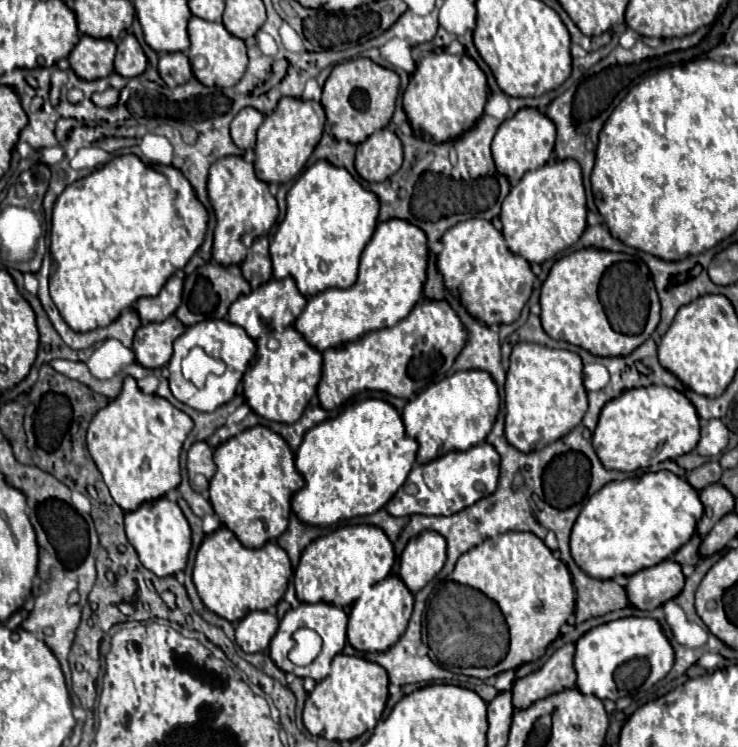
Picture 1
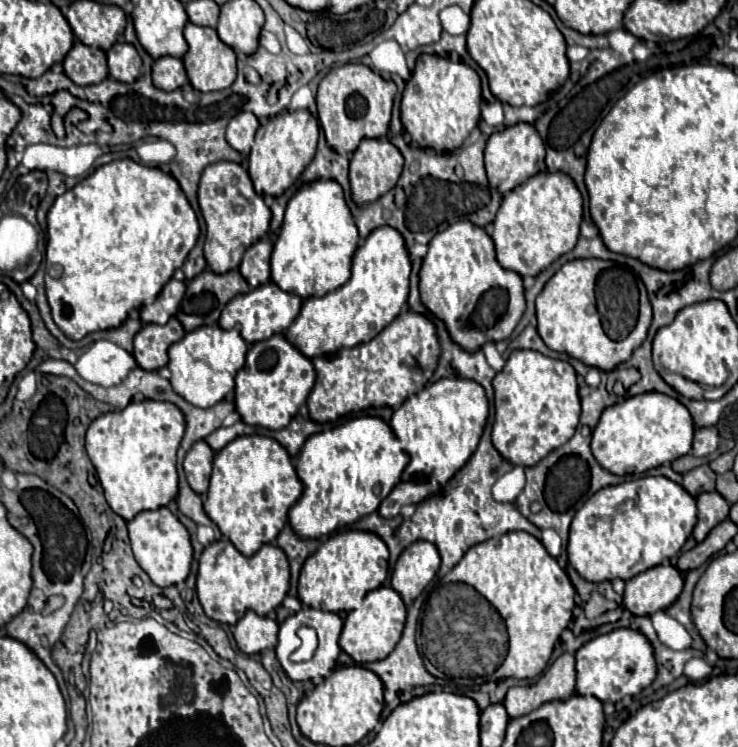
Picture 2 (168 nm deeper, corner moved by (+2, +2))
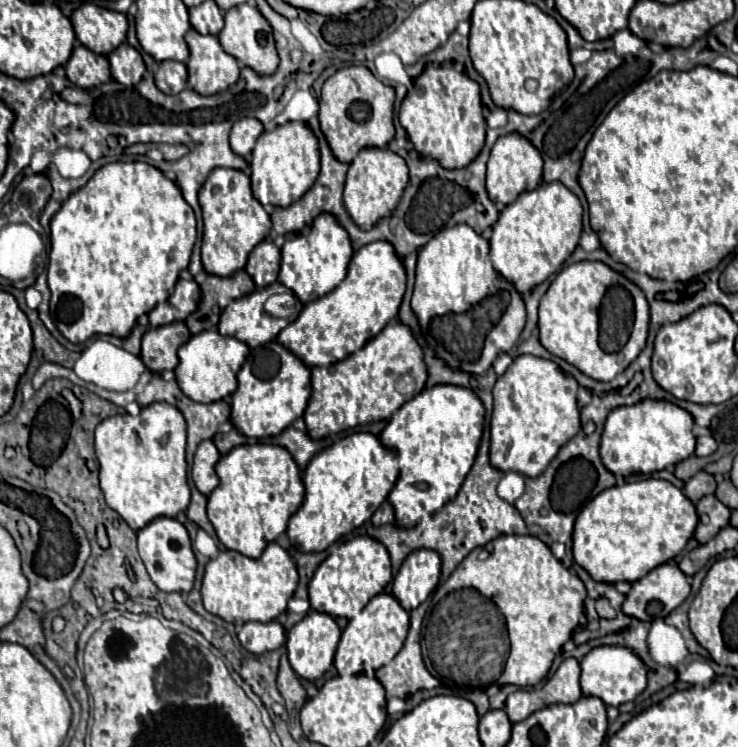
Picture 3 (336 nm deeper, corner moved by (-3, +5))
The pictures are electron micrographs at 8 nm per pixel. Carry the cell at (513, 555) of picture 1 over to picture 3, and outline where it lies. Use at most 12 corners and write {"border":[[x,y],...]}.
{"border":[[538,537],[476,547],[464,587],[506,619],[500,685],[538,685],[579,625],[584,583]]}

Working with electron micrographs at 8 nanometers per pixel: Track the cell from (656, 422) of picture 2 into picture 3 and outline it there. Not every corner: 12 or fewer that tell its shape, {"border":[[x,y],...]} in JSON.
{"border":[[668,401],[616,407],[600,457],[650,475],[694,453],[692,415]]}

